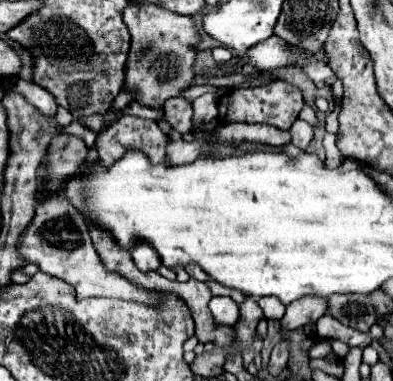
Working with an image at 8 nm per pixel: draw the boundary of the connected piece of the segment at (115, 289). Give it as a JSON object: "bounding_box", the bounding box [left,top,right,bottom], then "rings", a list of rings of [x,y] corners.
{"bounding_box":[17,198,159,306],"rings":[[[51,198],[47,202],[37,204],[35,216],[27,224],[27,230],[23,230],[17,250],[19,250],[19,256],[27,264],[37,264],[41,272],[69,282],[75,288],[77,298],[107,296],[107,298],[145,302],[145,304],[153,304],[153,306],[159,304],[157,292],[141,290],[141,288],[133,286],[129,280],[125,280],[123,276],[107,272],[103,268],[103,264],[91,244],[89,226],[85,224],[83,216],[65,198]]]}

